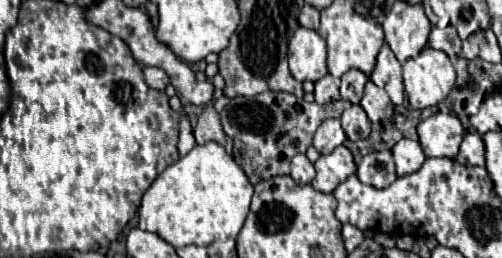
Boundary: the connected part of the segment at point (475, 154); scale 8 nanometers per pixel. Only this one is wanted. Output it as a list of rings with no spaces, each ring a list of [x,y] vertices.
[[[466,133],[464,141],[460,145],[460,153],[456,155],[456,161],[462,165],[486,165],[486,151],[484,141],[478,133]]]

